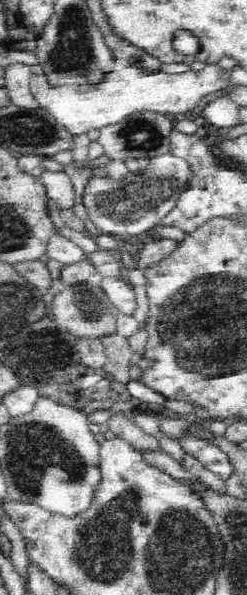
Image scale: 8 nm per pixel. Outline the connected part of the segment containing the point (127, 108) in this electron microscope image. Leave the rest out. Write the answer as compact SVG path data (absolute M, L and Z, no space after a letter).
M218 63L208 64L199 72L190 69L173 74L161 70L151 73L137 67L120 68L108 72L98 83L80 85L51 84L37 64L30 66L30 71L30 91L37 106L68 130L72 137L111 126L135 112L159 112L173 118L189 115L203 97L222 89L231 80L230 72Z

